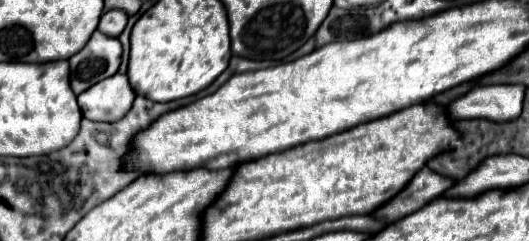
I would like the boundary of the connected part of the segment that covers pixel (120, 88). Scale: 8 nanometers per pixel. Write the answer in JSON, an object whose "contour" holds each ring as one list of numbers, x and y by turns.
{"contour":[[115,74,103,82,91,86,77,96,79,108,85,118,95,122,117,122,121,120,135,100,135,92,129,86,125,74]]}

